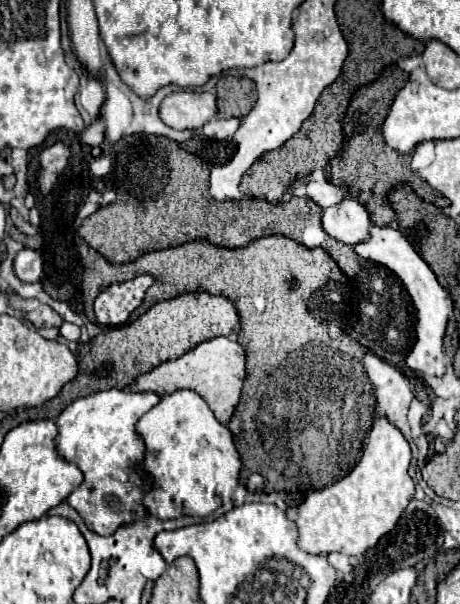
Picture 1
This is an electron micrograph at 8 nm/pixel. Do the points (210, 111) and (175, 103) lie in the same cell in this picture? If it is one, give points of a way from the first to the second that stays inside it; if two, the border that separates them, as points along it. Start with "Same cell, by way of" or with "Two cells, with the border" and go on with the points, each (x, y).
Same cell, by way of (193, 106)

